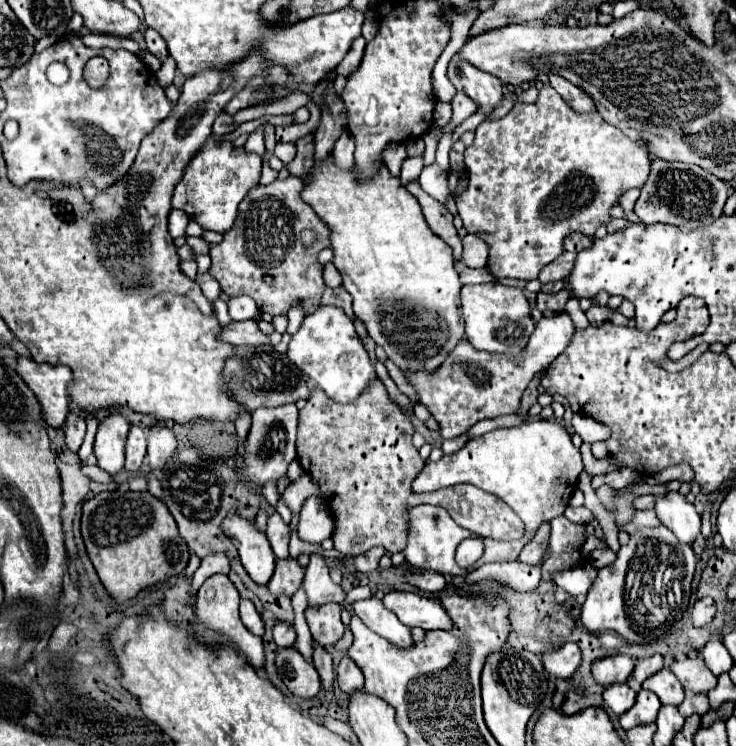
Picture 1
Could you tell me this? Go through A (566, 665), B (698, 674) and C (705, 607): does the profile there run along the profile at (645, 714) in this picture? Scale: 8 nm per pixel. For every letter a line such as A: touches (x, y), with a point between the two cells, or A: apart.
A: apart
B: apart
C: apart

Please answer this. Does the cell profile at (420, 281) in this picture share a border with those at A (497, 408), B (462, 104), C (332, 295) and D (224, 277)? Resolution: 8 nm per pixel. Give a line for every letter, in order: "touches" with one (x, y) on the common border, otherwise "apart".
A: touches (440, 364)
B: apart
C: touches (351, 300)
D: touches (315, 213)

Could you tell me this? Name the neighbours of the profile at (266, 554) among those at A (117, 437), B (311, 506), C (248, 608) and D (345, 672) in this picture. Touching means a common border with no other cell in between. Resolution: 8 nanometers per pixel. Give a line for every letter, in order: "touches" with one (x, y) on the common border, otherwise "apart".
A: apart
B: apart
C: apart
D: apart

